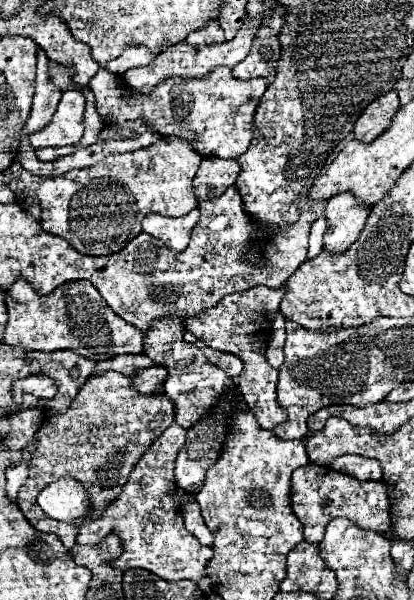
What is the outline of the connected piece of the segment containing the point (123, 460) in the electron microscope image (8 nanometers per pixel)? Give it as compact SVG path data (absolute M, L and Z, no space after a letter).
M106 372L102 376L90 378L74 398L68 412L62 416L46 416L40 430L36 432L36 450L28 460L30 478L18 494L18 506L22 514L36 530L56 534L62 544L72 550L76 544L78 526L52 520L48 514L44 514L36 504L40 490L58 478L74 478L84 484L84 490L90 494L90 510L98 518L100 512L120 496L122 486L126 484L142 454L172 422L174 404L164 394L144 396L126 376L118 372Z

